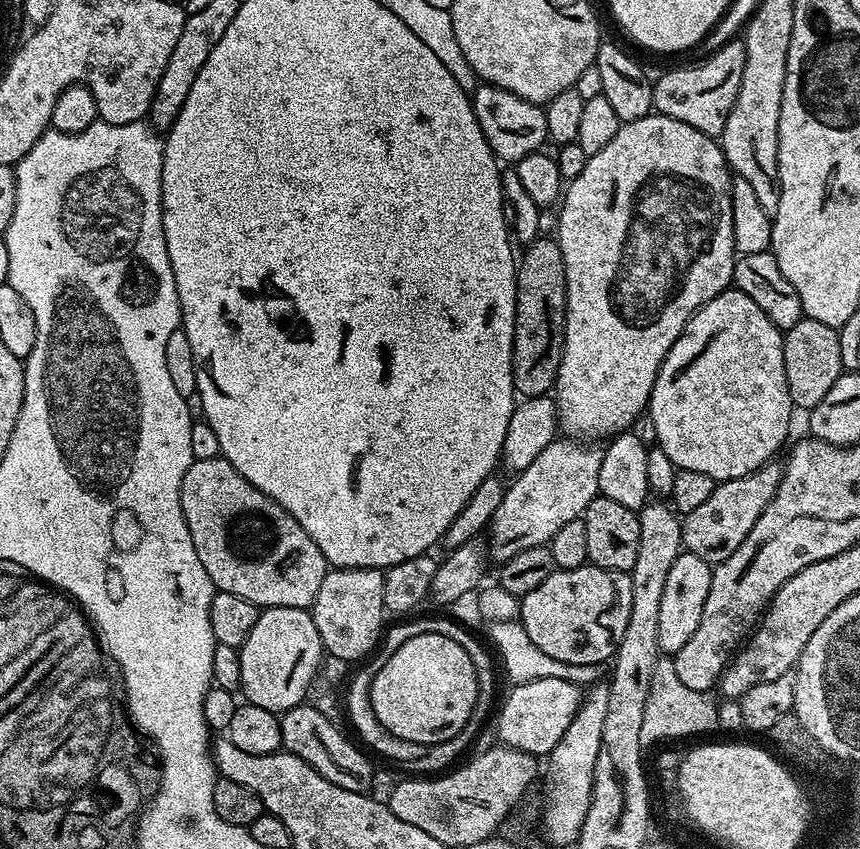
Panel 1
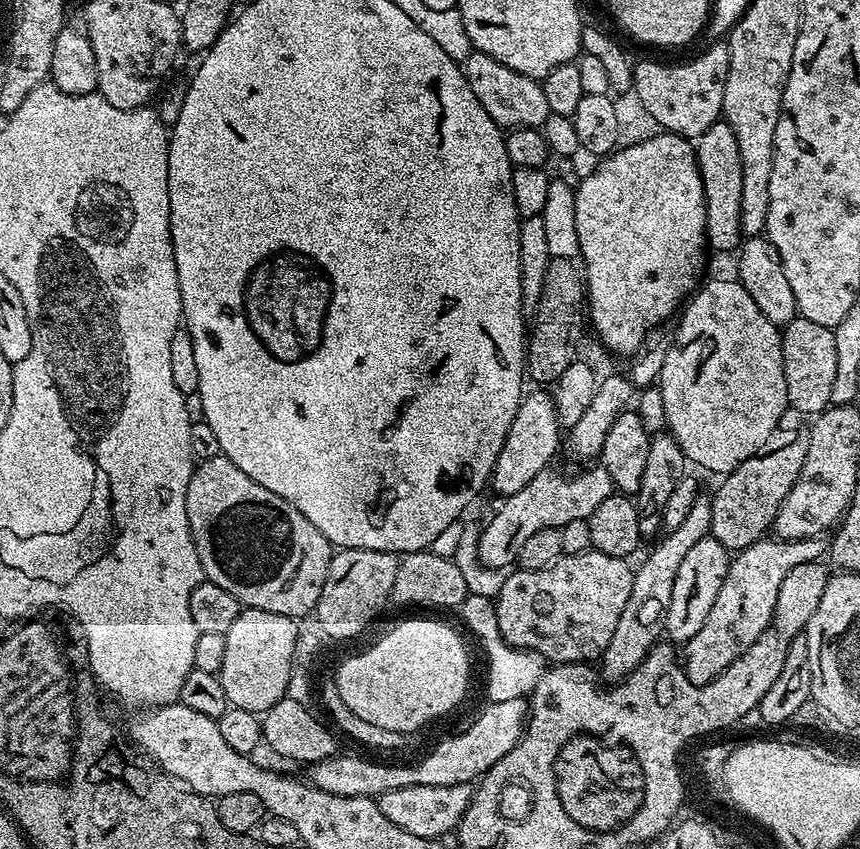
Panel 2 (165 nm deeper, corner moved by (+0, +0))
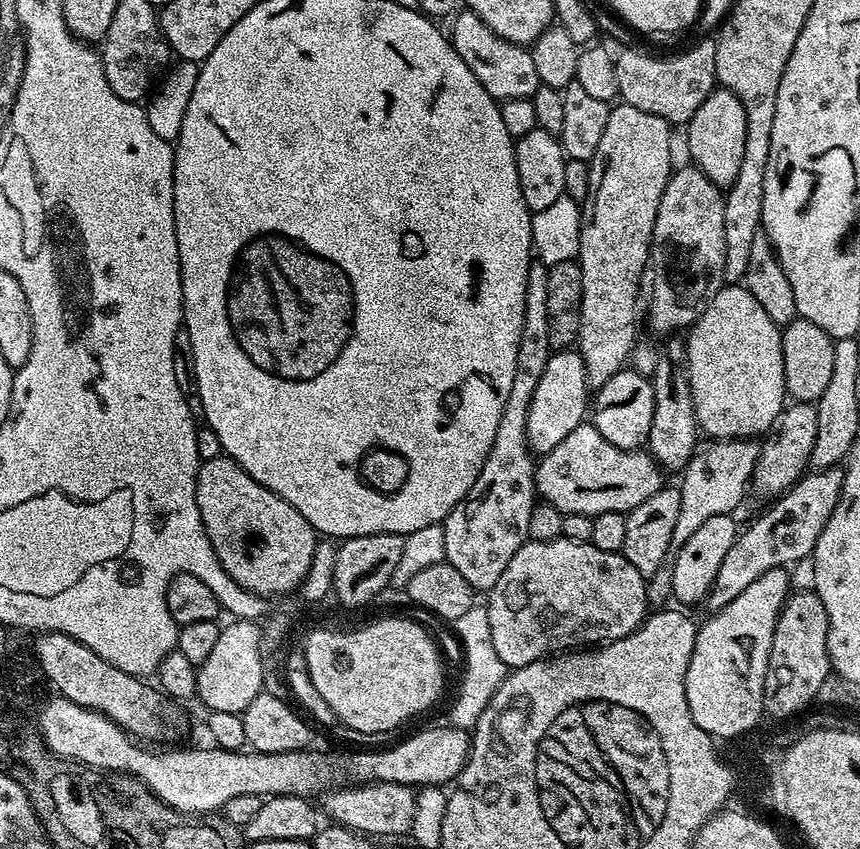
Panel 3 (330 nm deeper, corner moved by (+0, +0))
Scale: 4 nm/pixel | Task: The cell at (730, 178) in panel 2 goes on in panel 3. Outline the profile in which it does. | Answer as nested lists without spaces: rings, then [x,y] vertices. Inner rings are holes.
[[[717,87],[708,95],[706,102],[698,106],[694,118],[688,120],[686,131],[688,152],[692,155],[691,163],[700,168],[702,174],[706,174],[706,178],[710,178],[710,182],[714,182],[714,186],[721,190],[734,186],[734,178],[738,178],[738,170],[742,166],[742,154],[746,154],[746,110],[742,110],[742,102],[738,102],[738,98],[730,90]]]

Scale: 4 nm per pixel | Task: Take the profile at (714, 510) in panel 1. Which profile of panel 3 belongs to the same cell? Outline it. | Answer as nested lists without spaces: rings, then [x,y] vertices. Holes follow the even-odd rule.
[[[789,403],[780,413],[778,427],[760,444],[760,457],[752,471],[751,491],[757,492],[760,496],[772,496],[771,498],[783,496],[793,484],[800,481],[801,476],[805,475],[812,459],[814,438],[817,434],[818,414],[815,403]]]

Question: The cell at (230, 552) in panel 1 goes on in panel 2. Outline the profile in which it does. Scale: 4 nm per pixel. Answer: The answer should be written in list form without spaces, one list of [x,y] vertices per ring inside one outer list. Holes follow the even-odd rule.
[[[221,454],[199,461],[193,467],[190,486],[186,490],[186,518],[205,577],[234,594],[241,606],[293,618],[307,617],[315,609],[330,570],[333,541],[306,522],[286,498],[278,498],[278,494],[270,494],[266,486],[258,486],[254,478],[246,478],[230,458]]]

